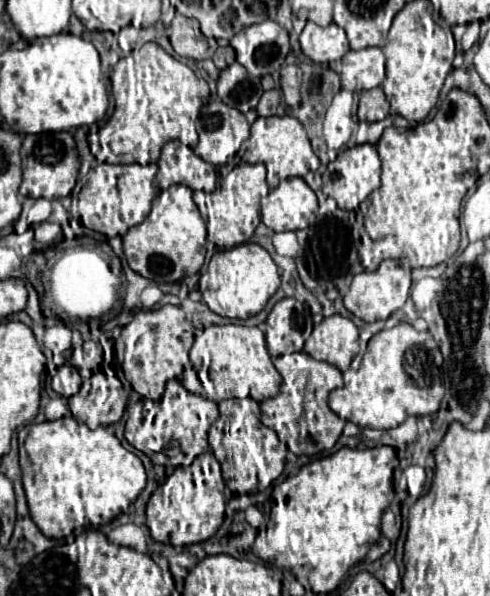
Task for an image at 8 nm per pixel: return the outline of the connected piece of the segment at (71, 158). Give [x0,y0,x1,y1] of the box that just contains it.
[19,131,79,199]

